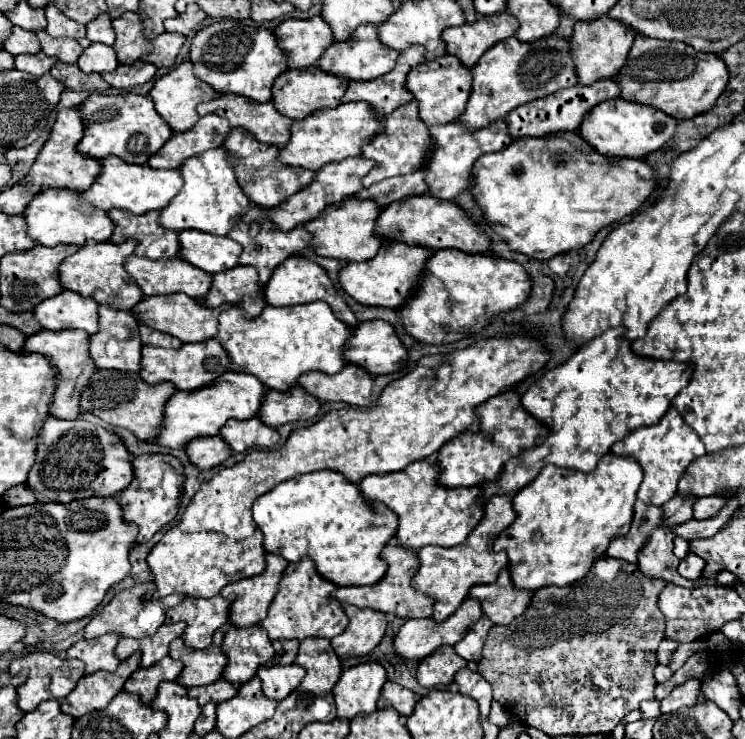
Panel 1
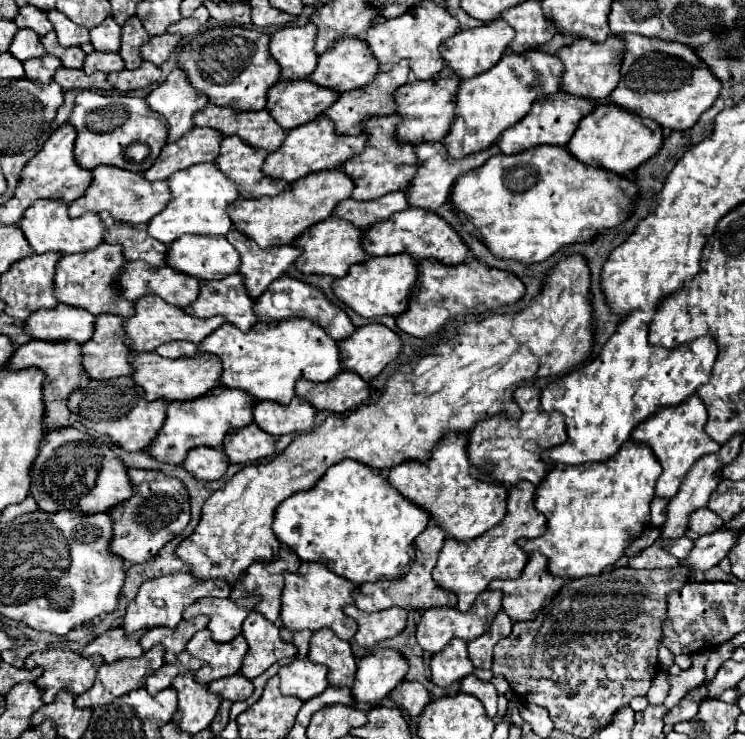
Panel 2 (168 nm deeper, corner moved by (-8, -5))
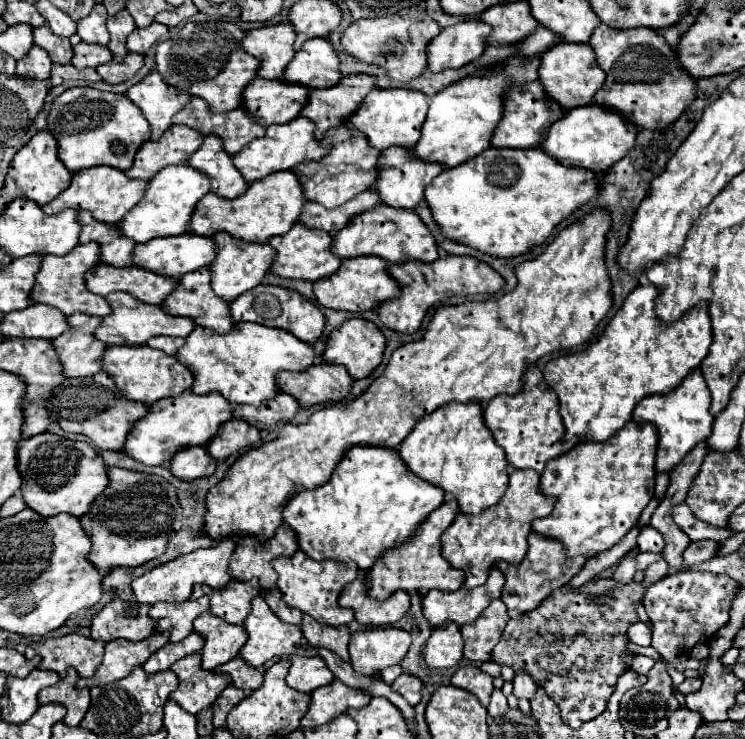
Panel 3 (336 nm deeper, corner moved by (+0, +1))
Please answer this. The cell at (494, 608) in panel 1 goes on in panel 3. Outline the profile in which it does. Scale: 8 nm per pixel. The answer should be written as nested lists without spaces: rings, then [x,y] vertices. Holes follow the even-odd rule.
[[[532,532],[528,540],[530,540],[530,550],[520,564],[504,564],[504,562],[498,564],[498,568],[506,576],[502,602],[508,606],[508,610],[530,612],[538,608],[540,602],[552,594],[552,590],[566,586],[570,578],[576,576],[586,564],[584,556],[568,560],[568,556],[564,556],[564,544],[560,544],[560,540],[548,540],[548,536],[536,536],[536,532]]]

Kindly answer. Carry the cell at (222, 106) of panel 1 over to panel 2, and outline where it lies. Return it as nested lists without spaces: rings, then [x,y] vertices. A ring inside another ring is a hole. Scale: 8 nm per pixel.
[[[208,104],[204,110],[194,114],[196,126],[210,126],[222,130],[222,134],[238,134],[246,144],[254,148],[262,148],[266,152],[276,152],[282,148],[288,130],[284,130],[276,120],[268,114],[268,110],[244,112],[232,110],[228,106],[212,106]]]

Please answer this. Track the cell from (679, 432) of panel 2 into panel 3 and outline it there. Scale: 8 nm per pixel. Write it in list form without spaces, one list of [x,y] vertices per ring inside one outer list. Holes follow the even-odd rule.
[[[700,368],[692,370],[680,386],[676,386],[668,394],[652,394],[642,398],[636,408],[632,420],[636,422],[652,422],[658,428],[658,454],[656,454],[656,472],[670,472],[686,452],[690,452],[700,440],[706,440],[712,434],[714,416],[710,414],[710,392],[704,382]]]

